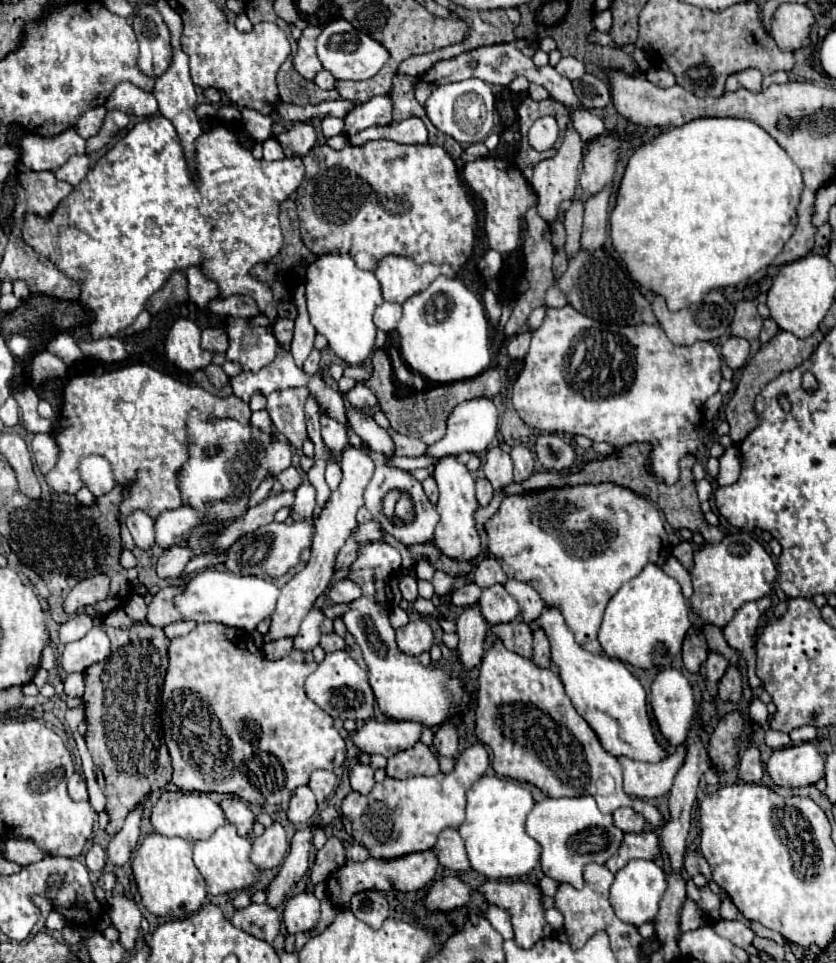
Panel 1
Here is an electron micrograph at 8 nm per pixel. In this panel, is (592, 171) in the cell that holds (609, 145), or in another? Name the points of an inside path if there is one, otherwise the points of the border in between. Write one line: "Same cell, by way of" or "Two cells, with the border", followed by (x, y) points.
Same cell, by way of (597, 158)

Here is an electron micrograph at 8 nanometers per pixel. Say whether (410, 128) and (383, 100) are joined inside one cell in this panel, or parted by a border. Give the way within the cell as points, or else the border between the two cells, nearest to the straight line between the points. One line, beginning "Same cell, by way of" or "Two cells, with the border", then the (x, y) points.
Two cells, with the border (349, 136), (355, 135), (356, 133), (363, 131), (364, 129), (369, 129), (370, 127), (389, 125), (392, 123)

